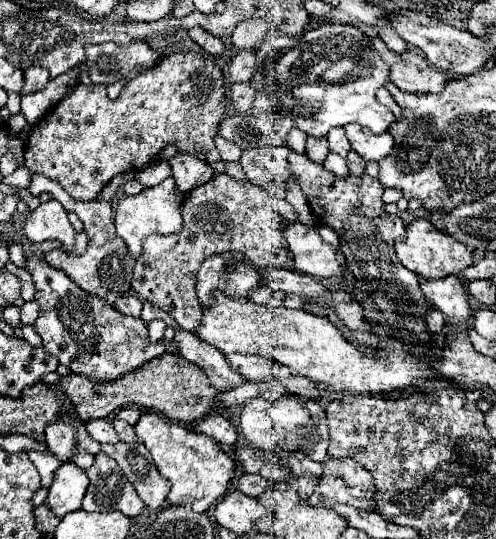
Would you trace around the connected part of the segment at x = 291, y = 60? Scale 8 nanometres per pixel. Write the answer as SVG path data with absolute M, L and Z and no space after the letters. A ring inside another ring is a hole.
M320 25L316 29L308 29L306 37L272 37L256 49L256 61L258 69L250 83L256 89L256 96L258 91L258 99L252 101L252 109L248 111L261 113L262 107L262 113L274 117L276 133L280 127L288 127L289 132L296 125L300 131L312 137L324 137L330 129L344 127L348 123L360 123L374 133L382 133L390 123L396 121L394 113L380 105L374 97L374 93L390 81L386 63L378 57L370 45L370 39L352 25ZM272 107L278 107L278 112L274 112Z

